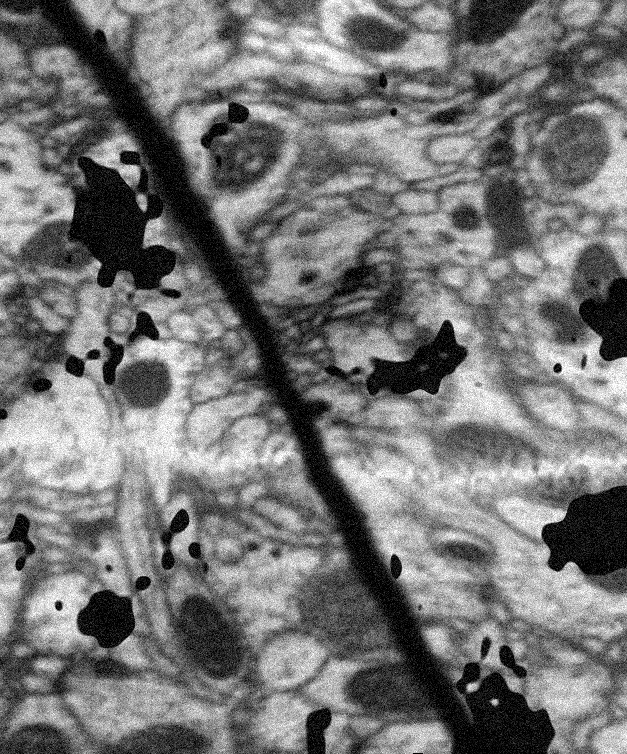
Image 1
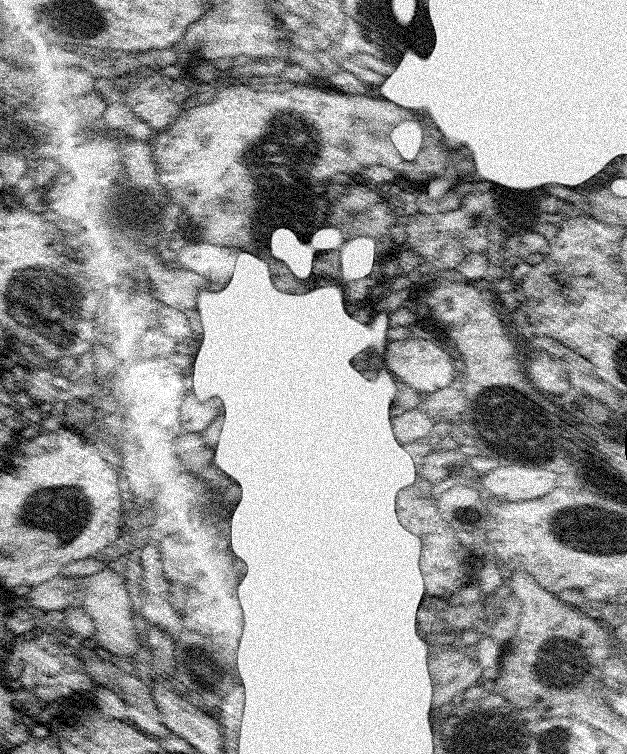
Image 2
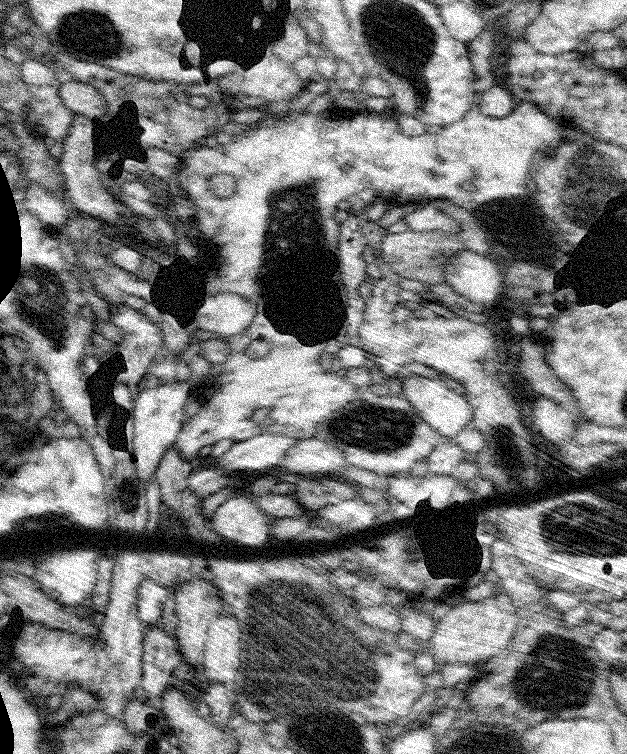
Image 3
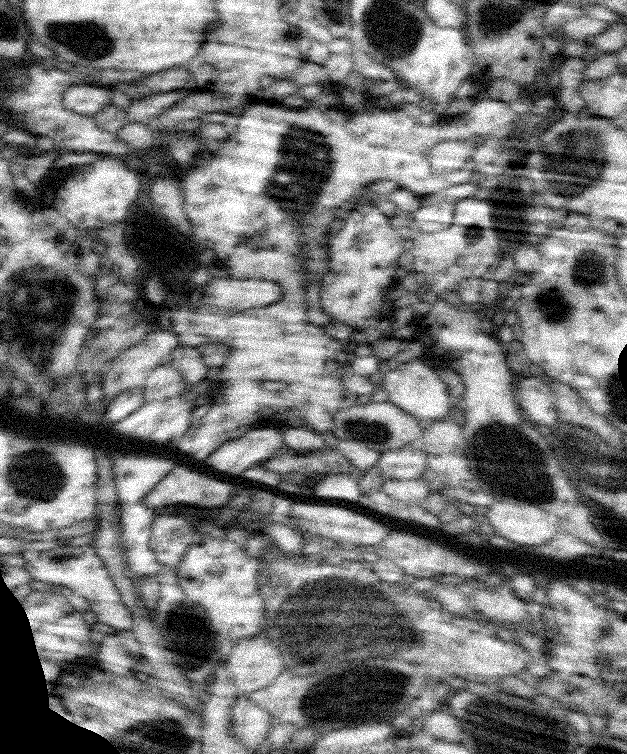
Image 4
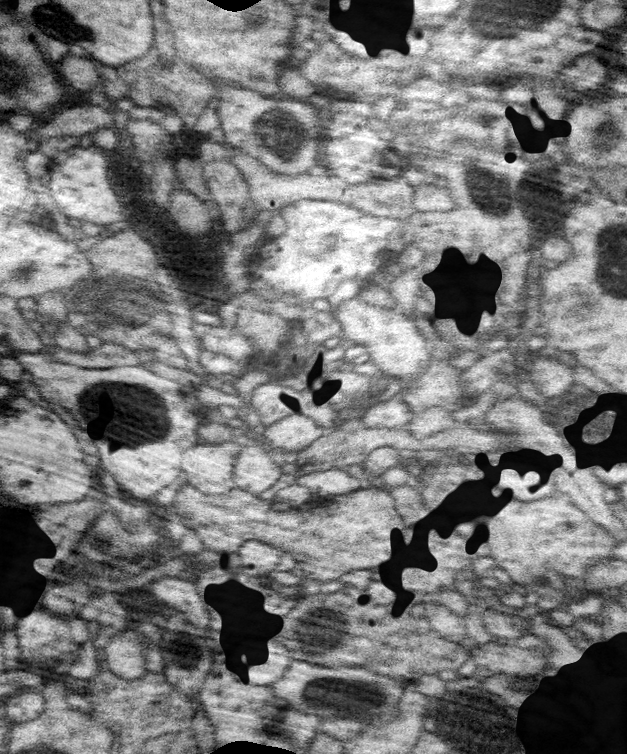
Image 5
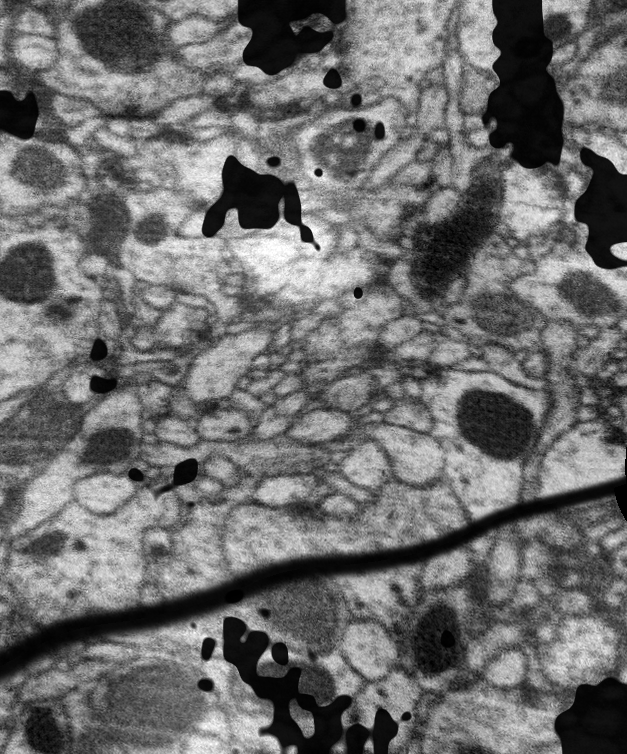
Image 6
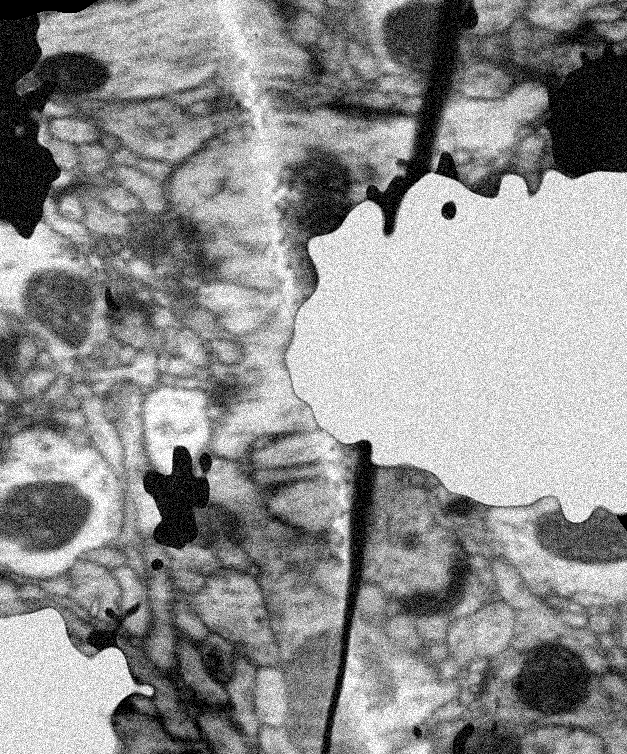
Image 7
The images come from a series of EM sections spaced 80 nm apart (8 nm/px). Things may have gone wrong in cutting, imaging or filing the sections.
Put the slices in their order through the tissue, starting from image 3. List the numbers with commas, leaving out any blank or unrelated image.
3, 7, 2, 4, 1, 6, 5

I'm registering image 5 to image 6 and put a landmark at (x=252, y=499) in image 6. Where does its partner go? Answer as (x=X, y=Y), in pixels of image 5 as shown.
(x=358, y=487)

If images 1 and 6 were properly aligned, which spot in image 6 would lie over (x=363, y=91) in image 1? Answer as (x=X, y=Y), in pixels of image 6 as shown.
(x=249, y=102)

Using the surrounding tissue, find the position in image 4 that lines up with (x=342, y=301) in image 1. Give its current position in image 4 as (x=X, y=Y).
(x=381, y=325)

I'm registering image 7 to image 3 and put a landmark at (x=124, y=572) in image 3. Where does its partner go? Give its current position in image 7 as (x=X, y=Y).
(x=160, y=606)

